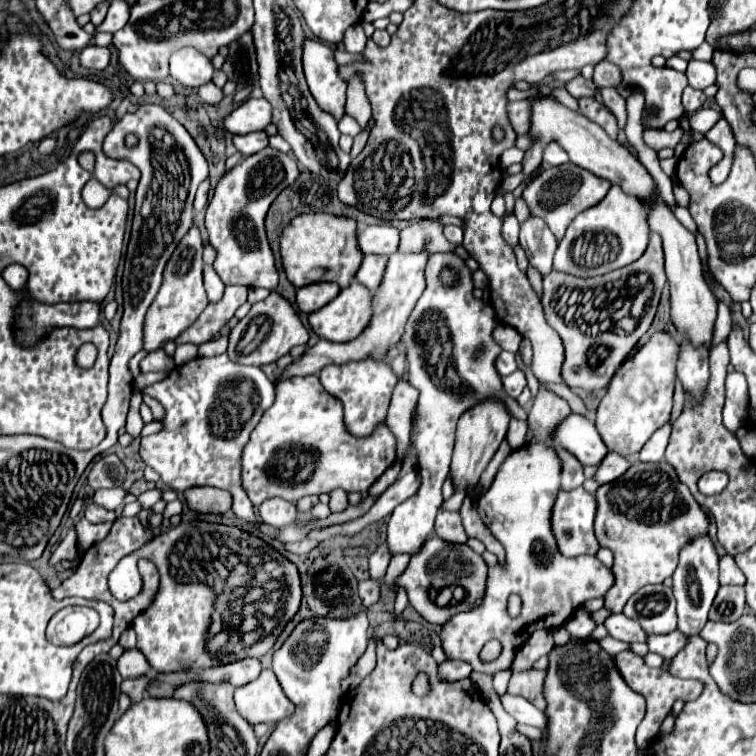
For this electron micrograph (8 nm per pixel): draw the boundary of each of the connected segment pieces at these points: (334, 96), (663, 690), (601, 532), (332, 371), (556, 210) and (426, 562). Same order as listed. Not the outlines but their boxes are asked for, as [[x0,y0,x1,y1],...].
[[301,38,347,120],[613,650,703,750],[595,462,709,612],[319,356,397,436],[521,162,611,240],[395,536,487,624]]

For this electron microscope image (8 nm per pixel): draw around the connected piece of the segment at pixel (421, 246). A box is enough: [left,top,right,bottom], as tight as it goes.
[399,218,455,254]

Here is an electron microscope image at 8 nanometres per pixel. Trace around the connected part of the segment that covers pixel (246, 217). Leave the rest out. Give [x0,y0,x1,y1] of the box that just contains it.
[205,148,299,290]

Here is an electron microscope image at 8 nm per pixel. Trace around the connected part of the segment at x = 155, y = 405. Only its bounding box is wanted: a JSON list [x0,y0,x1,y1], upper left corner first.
[142,394,165,421]

